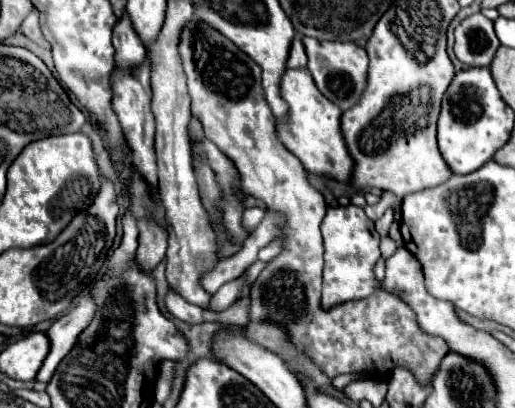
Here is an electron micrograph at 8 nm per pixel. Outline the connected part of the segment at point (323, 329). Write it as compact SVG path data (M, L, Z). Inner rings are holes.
M192 21L184 27L180 39L180 57L184 63L184 73L188 77L188 93L192 99L192 113L202 121L204 133L210 141L218 145L218 149L232 159L240 173L240 187L246 195L262 199L268 211L276 211L284 215L286 223L282 227L282 235L276 237L282 243L280 255L270 259L254 281L250 291L250 321L262 323L270 321L278 327L284 327L290 343L302 351L306 357L314 361L314 365L328 377L360 373L366 379L390 379L396 367L404 367L414 373L420 385L428 385L434 377L440 361L448 353L448 347L440 343L440 339L432 339L432 335L424 335L416 327L416 319L412 309L406 307L394 295L384 291L376 291L372 297L364 301L352 301L336 305L328 311L320 305L322 293L322 235L320 223L326 213L326 201L322 193L318 193L306 179L306 169L296 155L292 155L276 137L274 121L270 121L270 107L264 97L262 81L260 81L260 67L244 53L240 53L232 41L224 39L216 29L208 27L206 23Z

